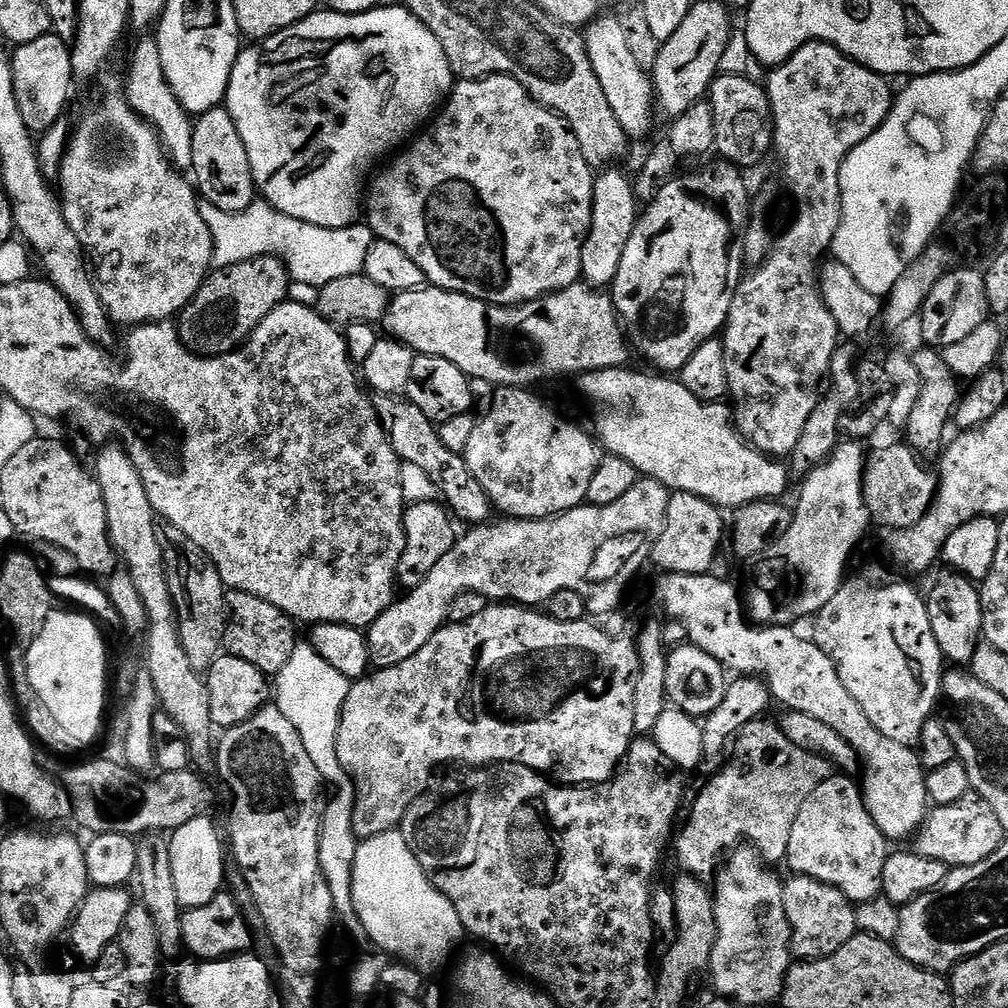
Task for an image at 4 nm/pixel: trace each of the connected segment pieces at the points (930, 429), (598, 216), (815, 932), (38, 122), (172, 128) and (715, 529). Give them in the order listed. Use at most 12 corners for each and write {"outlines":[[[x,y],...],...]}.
{"outlines":[[[943,351],[915,353],[922,378],[906,427],[917,456],[939,457],[962,397]],[[596,176],[580,275],[614,282],[642,211],[630,176]],[[784,886],[797,961],[826,958],[857,935],[857,909],[834,886]],[[69,41],[15,45],[14,98],[34,134],[57,127],[72,96]],[[144,34],[128,68],[128,104],[160,135],[172,167],[191,169],[193,117]],[[669,497],[652,546],[663,573],[707,575],[726,538],[723,511]]]}

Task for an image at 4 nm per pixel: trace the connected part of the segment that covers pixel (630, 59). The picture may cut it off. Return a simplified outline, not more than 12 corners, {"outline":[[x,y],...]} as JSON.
{"outline":[[619,15],[583,33],[614,118],[633,141],[652,132],[654,89]]}

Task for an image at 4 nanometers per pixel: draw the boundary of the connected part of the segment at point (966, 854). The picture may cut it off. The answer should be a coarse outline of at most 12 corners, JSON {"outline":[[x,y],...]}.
{"outline":[[970,790],[933,807],[914,851],[965,868],[1005,844],[990,802]]}

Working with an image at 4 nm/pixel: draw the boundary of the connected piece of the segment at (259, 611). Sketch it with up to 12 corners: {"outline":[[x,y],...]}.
{"outline":[[227,593],[223,651],[275,677],[298,643],[292,617]]}

